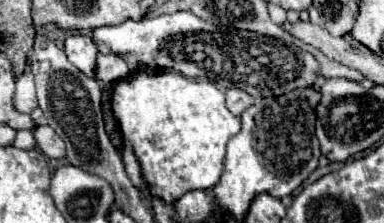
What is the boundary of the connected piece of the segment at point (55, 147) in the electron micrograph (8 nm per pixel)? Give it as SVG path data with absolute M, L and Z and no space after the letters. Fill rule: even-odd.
M41 124L33 130L37 146L45 152L45 156L49 158L65 158L65 144L63 138L55 134L55 130L47 124Z

